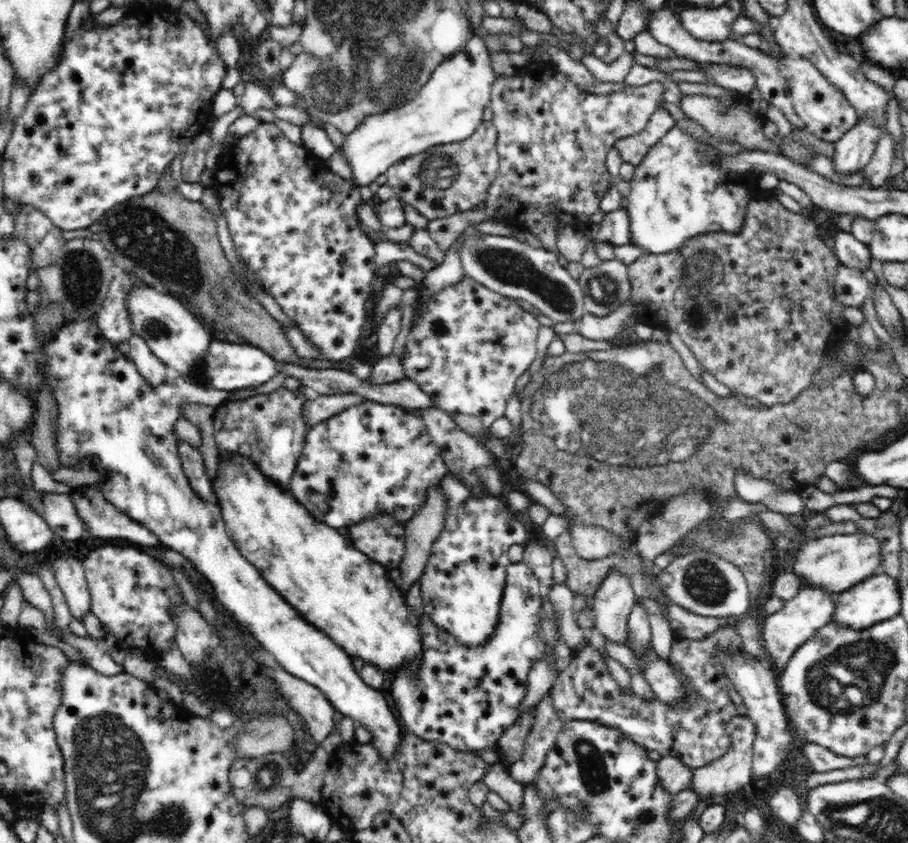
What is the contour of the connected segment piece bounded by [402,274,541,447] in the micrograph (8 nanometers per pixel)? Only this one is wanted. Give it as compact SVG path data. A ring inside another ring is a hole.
M466 274L458 284L446 286L434 294L418 319L418 326L411 324L406 340L406 352L402 358L405 376L414 379L422 391L434 399L436 408L447 412L463 431L485 447L483 440L490 433L492 422L505 416L505 408L514 394L518 378L536 360L536 339L541 324L514 299L486 288Z

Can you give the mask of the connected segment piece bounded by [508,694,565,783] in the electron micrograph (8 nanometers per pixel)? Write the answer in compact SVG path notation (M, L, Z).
M550 694L535 706L534 722L530 730L522 758L510 766L509 775L518 783L532 783L539 770L544 766L549 749L555 746L558 733L564 721L558 717Z

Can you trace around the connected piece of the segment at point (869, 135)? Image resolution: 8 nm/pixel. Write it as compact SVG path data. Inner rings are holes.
M860 120L856 126L842 135L834 146L832 161L840 175L864 171L873 157L880 135L886 131L867 120Z

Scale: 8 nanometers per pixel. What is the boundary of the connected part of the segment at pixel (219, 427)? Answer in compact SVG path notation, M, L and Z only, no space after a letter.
M279 387L267 394L219 404L214 412L215 441L218 456L230 458L232 453L248 458L261 472L283 490L289 490L290 480L304 448L308 423L298 418L309 398L298 390Z

